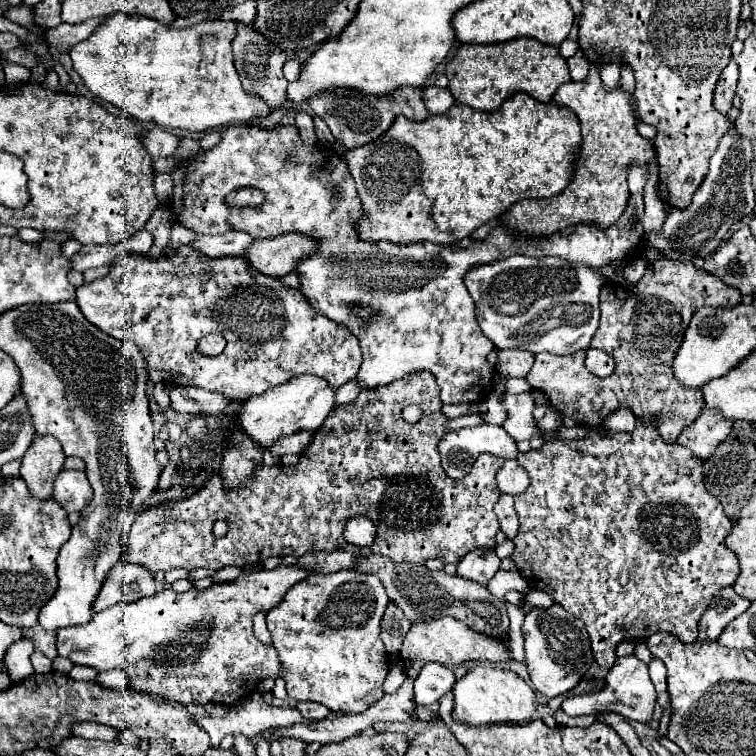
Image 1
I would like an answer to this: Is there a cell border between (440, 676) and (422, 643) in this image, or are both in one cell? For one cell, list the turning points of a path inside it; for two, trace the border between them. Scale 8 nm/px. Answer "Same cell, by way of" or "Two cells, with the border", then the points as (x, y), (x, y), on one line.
Two cells, with the border (413, 681), (416, 681), (422, 666), (431, 661), (439, 662), (453, 669)

